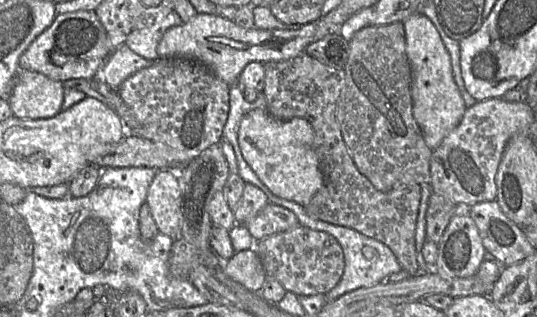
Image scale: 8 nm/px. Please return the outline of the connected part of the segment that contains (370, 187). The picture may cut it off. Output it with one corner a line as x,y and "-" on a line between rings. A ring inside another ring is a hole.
393,22
386,25
369,25
354,33
349,43
349,56
344,69
336,69
320,62
306,52
282,61
264,63
265,81
262,93
266,98
266,110
278,120
304,118
311,124
314,131
313,148
317,155
323,183
307,205
306,213
311,218
335,225
345,226
386,244
395,254
402,270
410,277
420,275
420,267
416,257
415,234
417,217
421,200
421,183
430,183
430,160
432,151
425,143
421,129
413,116
412,71
406,53
406,39
403,22

